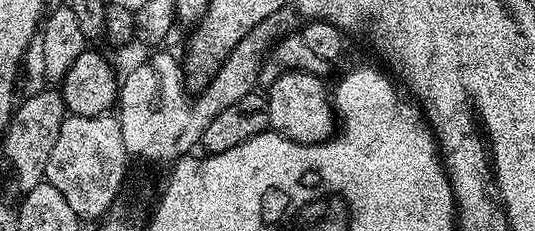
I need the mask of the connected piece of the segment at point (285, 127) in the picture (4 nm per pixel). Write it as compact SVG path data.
M287 72L269 85L266 93L271 128L298 144L324 144L337 131L337 113L324 77L308 72Z

